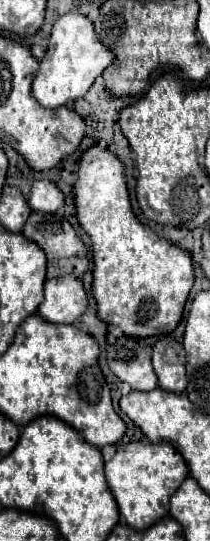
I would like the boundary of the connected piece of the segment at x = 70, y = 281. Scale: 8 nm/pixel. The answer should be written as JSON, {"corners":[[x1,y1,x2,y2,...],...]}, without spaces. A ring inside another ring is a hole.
{"corners":[[63,276,45,282,45,300,39,316,51,324,75,324,87,308,83,284,75,276]]}

